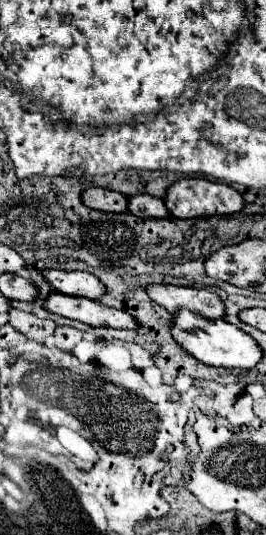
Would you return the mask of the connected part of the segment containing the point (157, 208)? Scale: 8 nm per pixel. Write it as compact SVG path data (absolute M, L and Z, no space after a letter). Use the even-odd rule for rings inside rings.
M136 195L130 197L130 211L142 219L160 219L160 217L168 217L170 211L166 207L166 203L158 197L150 197L150 195Z

